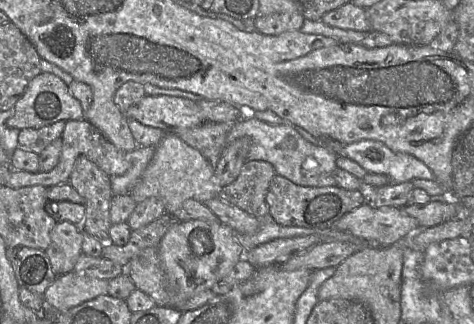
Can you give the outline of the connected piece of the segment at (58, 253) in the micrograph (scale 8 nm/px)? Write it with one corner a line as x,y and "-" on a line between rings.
69,221
57,222
50,234
51,243
45,250
54,274
64,275
73,271
82,253
82,225

